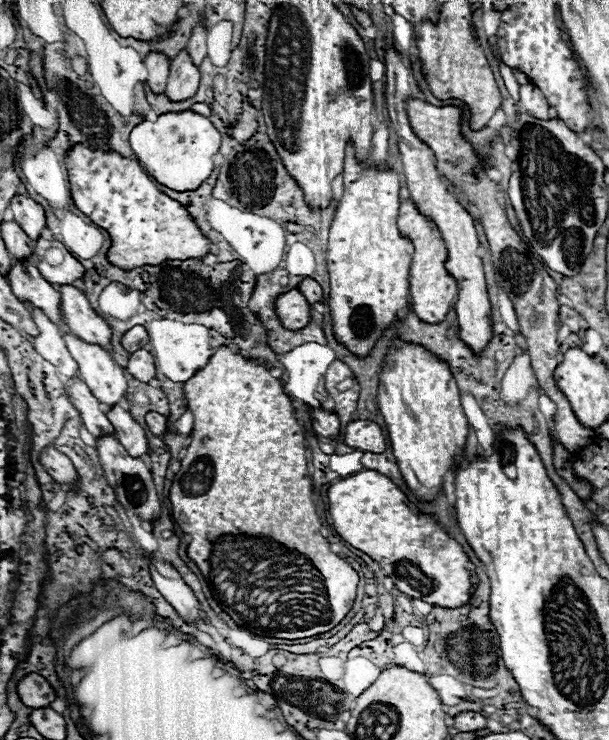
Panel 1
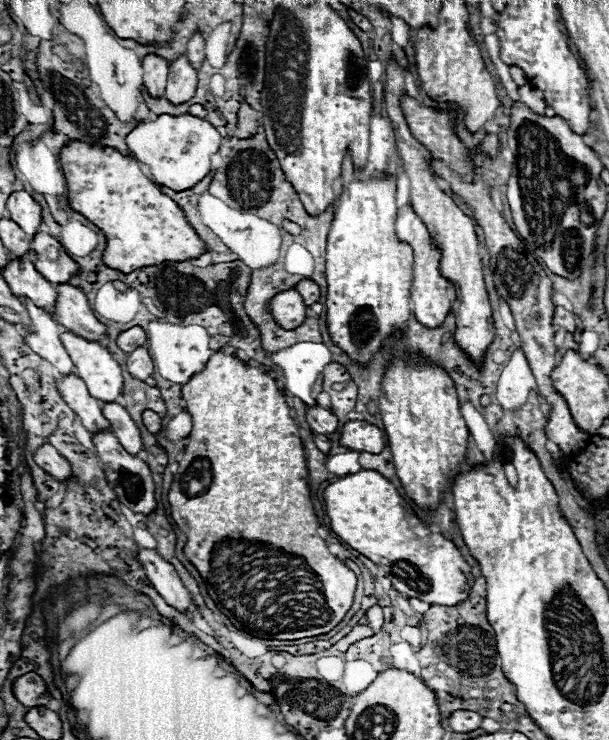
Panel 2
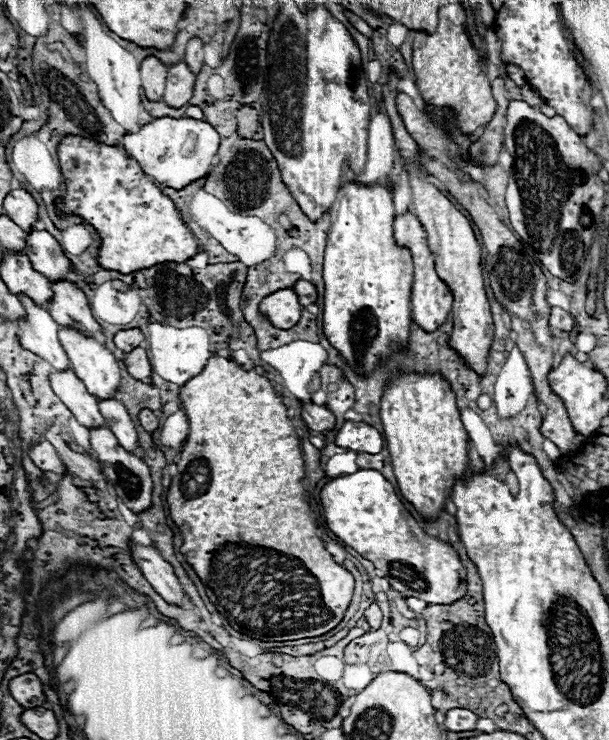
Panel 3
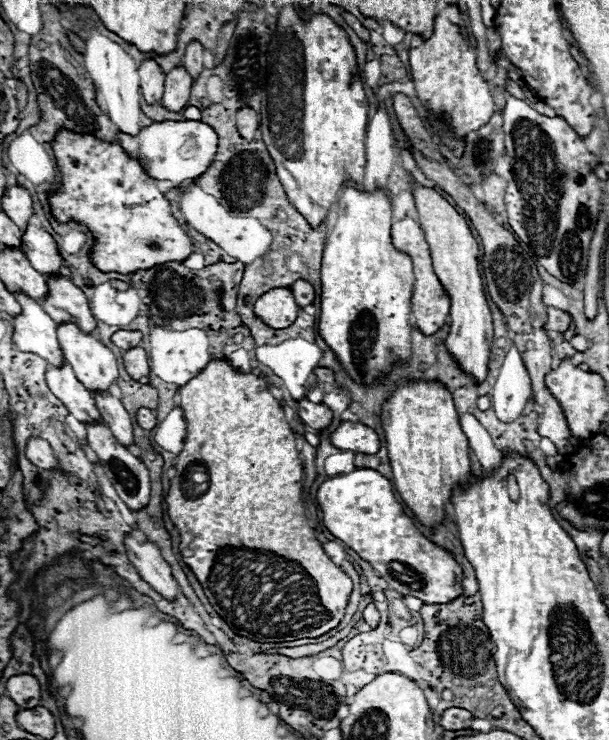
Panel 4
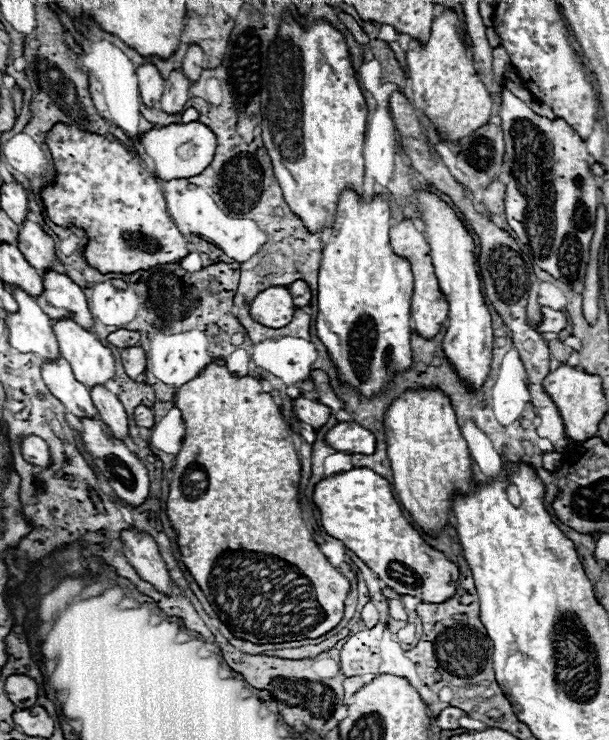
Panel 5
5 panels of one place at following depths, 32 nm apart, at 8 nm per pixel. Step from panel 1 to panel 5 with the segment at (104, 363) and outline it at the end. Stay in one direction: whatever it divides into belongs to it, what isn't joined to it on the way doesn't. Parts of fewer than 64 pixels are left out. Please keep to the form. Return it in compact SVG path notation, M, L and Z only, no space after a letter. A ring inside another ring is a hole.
M72 320L56 322L54 330L60 356L68 360L74 376L84 382L84 386L104 386L116 376L116 360L112 352L92 332L80 328Z

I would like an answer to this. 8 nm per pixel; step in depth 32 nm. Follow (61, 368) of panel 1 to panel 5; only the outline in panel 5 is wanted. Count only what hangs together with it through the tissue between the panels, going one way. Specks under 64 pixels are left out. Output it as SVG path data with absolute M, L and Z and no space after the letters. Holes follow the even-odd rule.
M14 290L12 296L20 302L20 310L4 318L10 330L10 346L18 352L34 352L44 360L56 360L60 348L52 330L52 318L48 318L38 302L22 290Z

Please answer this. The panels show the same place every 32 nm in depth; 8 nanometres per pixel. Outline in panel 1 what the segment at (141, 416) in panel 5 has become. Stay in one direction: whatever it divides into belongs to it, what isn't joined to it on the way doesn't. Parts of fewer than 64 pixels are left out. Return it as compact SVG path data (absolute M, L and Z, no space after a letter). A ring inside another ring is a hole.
M148 412L146 414L146 426L156 436L164 436L168 432L168 418L162 416L162 414L158 414L158 412Z

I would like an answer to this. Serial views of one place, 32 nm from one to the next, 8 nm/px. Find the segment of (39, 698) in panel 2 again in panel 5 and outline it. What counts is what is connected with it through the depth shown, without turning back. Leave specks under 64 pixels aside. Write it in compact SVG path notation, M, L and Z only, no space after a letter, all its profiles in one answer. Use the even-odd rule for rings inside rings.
M14 674L6 680L6 694L16 702L18 710L24 710L24 706L36 706L38 704L38 684L30 676Z

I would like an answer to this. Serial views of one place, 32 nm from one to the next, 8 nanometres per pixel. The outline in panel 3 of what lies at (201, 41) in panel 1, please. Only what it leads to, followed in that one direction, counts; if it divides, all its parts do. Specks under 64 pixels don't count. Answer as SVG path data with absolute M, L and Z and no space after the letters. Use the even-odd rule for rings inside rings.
M194 36L190 42L188 42L188 48L186 48L186 56L184 60L188 62L188 66L192 66L192 72L198 74L202 64L204 64L204 42Z

